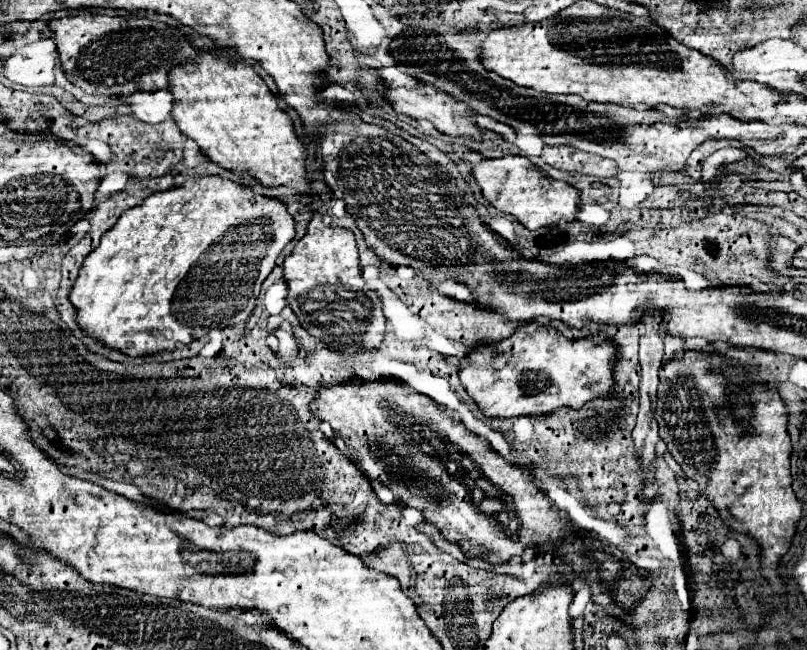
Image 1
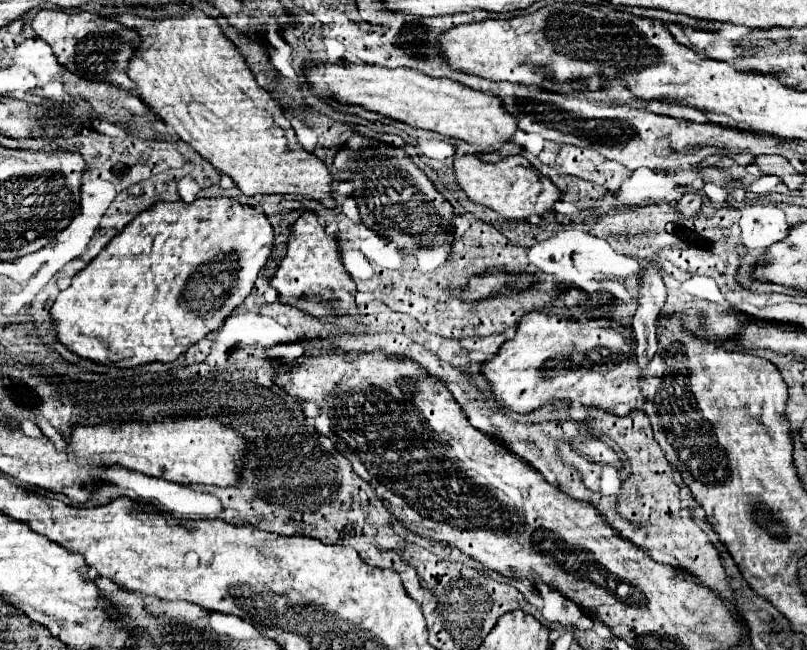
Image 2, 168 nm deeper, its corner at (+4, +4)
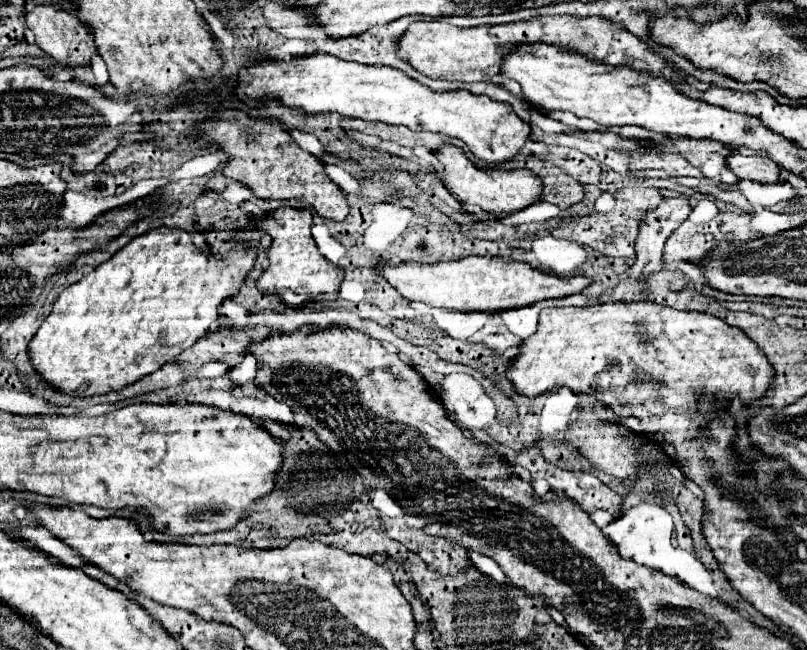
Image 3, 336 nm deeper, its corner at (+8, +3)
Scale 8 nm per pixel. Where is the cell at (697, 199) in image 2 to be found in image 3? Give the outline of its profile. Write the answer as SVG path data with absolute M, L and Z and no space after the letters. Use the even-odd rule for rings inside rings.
M665 198L659 206L647 210L639 222L639 236L635 240L635 264L627 270L629 278L643 280L653 270L661 270L661 256L667 238L687 220L691 206L687 200Z

